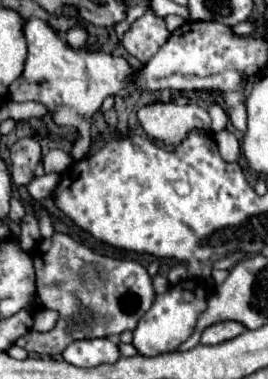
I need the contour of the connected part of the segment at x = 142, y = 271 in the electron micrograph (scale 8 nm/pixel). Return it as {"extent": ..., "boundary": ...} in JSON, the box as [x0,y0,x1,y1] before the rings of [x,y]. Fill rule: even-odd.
{"extent":[16,234,154,356],"boundary":[[[54,234],[50,242],[36,248],[38,298],[44,308],[60,312],[58,324],[50,332],[30,332],[16,340],[28,352],[58,356],[70,342],[84,338],[104,338],[134,330],[138,320],[150,310],[154,300],[152,280],[144,266],[132,260],[116,260],[94,254],[68,234]],[[48,246],[48,248],[46,248]]]}

